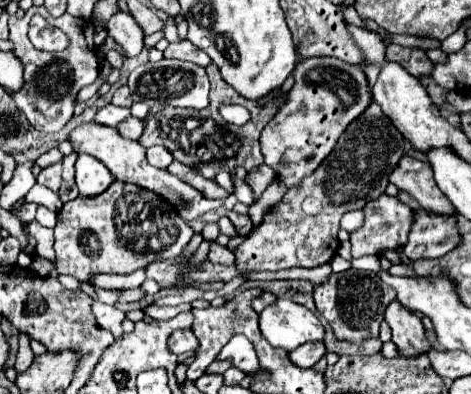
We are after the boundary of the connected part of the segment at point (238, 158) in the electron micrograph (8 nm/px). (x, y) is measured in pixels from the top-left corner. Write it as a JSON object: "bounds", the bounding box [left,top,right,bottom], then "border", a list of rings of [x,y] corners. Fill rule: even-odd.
{"bounds":[139,63,285,179],"border":[[[211,63],[207,69],[207,75],[211,79],[211,105],[207,111],[195,111],[195,109],[181,109],[181,107],[151,107],[149,115],[147,115],[147,127],[139,139],[139,143],[143,147],[151,147],[151,145],[165,145],[171,155],[185,163],[185,165],[209,165],[209,167],[195,167],[203,177],[207,179],[215,179],[215,175],[225,169],[225,171],[233,171],[237,165],[243,165],[247,171],[253,171],[257,165],[263,163],[263,155],[259,149],[259,135],[263,131],[263,127],[271,121],[271,115],[277,113],[277,109],[281,107],[281,103],[285,101],[285,97],[267,101],[263,107],[257,105],[257,101],[247,101],[247,99],[239,99],[235,89],[231,89],[223,77],[219,77],[219,69],[215,69],[215,65]],[[227,99],[231,103],[239,103],[243,107],[249,109],[251,119],[243,125],[243,127],[235,127],[225,123],[219,113],[217,107],[221,105],[221,101]],[[209,119],[209,135],[203,133],[201,123]]]}

